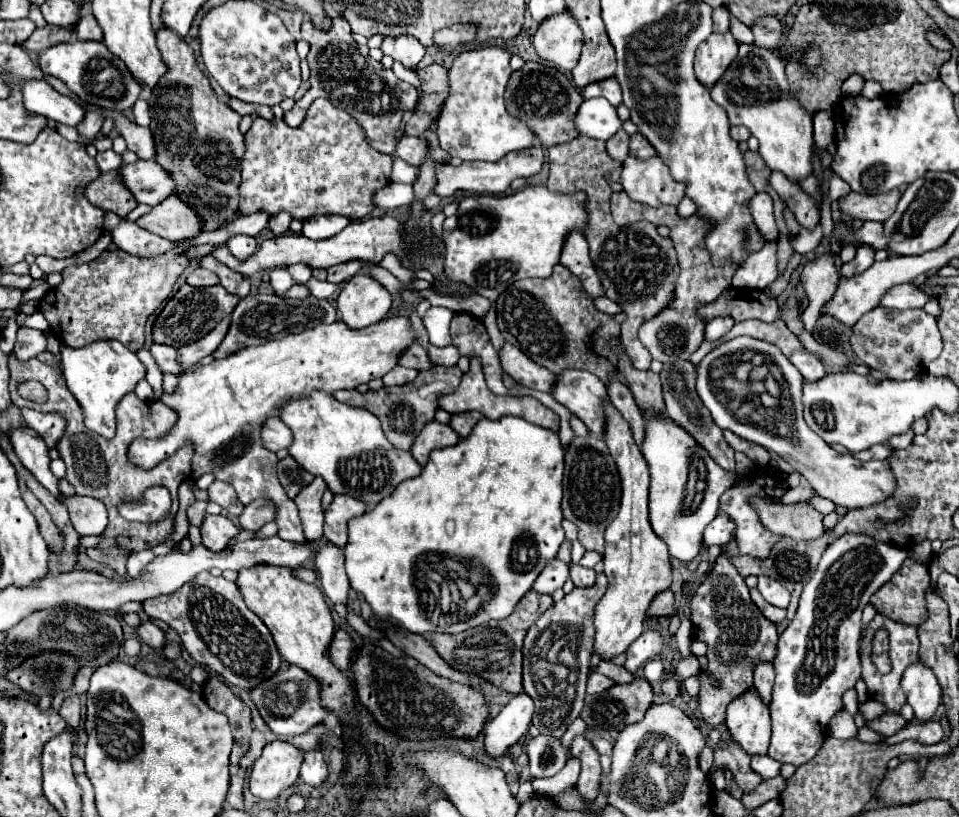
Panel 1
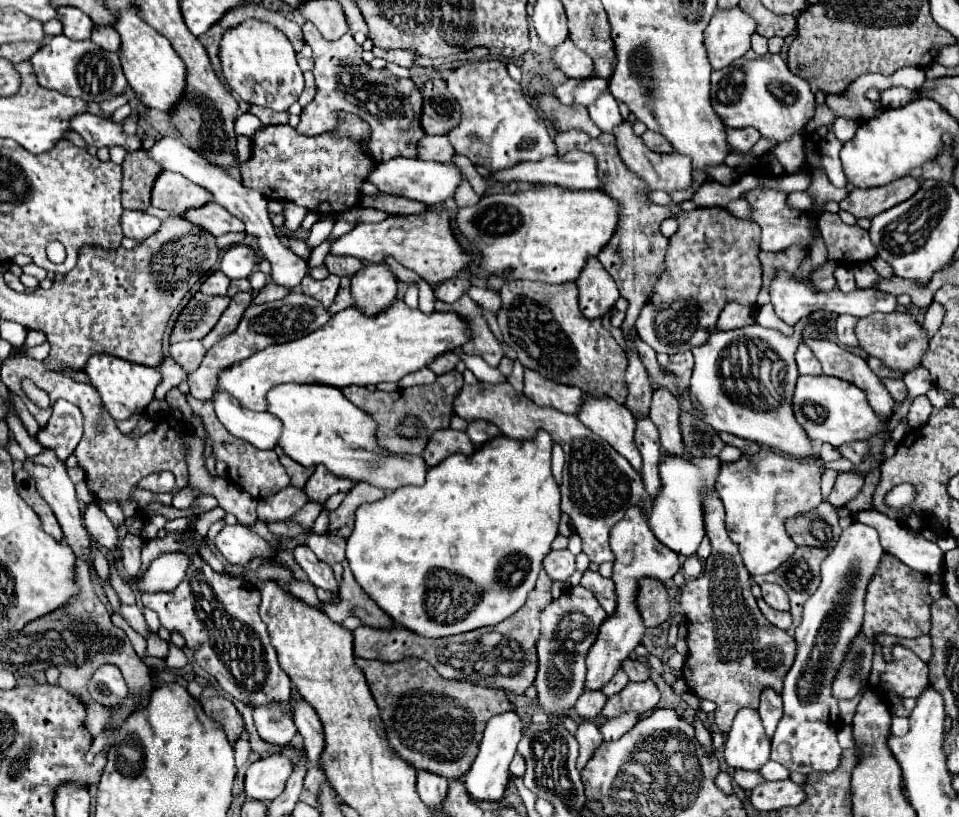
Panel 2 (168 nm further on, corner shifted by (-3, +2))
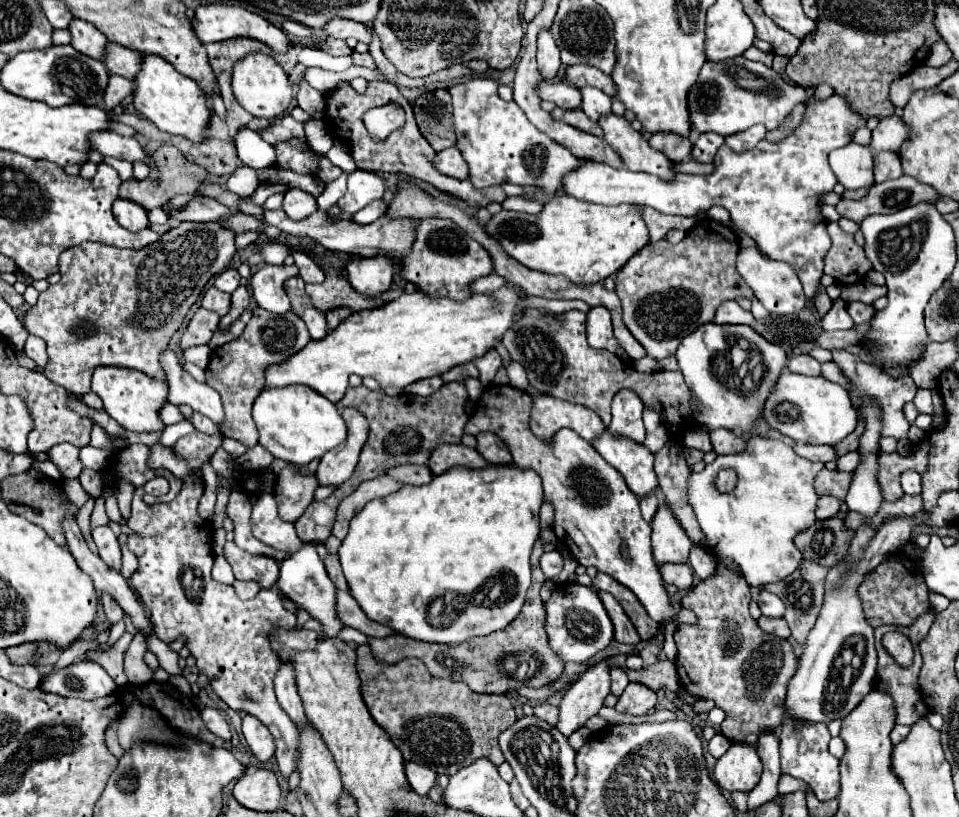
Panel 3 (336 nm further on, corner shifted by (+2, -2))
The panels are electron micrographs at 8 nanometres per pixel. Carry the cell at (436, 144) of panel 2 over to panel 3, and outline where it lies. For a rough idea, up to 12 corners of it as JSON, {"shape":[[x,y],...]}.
{"shape":[[455,146],[435,156],[441,174],[467,180],[467,162]]}

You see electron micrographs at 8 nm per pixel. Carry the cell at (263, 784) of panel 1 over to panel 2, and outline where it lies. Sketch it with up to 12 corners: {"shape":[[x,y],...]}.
{"shape":[[284,754],[256,760],[244,780],[248,798],[282,794],[294,762]]}

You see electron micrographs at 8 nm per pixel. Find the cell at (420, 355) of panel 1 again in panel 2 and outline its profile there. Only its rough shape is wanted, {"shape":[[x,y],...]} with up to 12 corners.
{"shape":[[452,352],[440,354],[428,368],[434,374],[454,370],[460,358]]}

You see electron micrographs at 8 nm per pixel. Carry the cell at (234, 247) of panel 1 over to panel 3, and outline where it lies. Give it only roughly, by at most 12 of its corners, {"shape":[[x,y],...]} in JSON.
{"shape":[[235,268],[215,278],[215,288],[231,294],[241,280]]}

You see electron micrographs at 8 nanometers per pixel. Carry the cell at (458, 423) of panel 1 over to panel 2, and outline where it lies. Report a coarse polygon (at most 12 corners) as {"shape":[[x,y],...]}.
{"shape":[[472,420],[466,434],[476,446],[500,436],[492,422]]}

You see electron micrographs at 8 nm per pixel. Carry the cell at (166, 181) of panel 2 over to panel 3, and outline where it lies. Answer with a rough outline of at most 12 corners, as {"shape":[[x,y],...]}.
{"shape":[[193,198],[175,220],[217,222],[233,216],[213,198]]}

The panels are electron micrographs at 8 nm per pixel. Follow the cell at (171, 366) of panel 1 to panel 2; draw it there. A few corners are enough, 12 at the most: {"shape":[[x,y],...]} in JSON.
{"shape":[[200,340],[170,344],[168,354],[190,374],[206,350]]}

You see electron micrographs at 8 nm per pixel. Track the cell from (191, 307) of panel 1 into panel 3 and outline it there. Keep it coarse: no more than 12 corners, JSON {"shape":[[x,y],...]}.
{"shape":[[199,308],[189,322],[181,348],[207,344],[219,316]]}

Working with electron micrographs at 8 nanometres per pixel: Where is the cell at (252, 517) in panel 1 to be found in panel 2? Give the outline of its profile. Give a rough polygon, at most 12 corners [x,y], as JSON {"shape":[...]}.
{"shape":[[288,486],[258,502],[258,520],[288,520],[306,504],[304,490]]}

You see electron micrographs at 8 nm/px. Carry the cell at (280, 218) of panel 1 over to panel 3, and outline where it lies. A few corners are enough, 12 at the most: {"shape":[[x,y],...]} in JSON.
{"shape":[[291,188],[283,210],[291,220],[303,220],[317,210],[309,192]]}

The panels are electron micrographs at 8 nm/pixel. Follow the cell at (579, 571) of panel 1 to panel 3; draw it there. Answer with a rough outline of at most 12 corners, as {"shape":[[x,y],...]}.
{"shape":[[599,592],[619,644],[639,644],[635,626],[619,602]]}

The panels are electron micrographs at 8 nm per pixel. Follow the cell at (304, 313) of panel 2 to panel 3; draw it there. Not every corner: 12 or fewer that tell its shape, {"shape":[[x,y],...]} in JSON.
{"shape":[[255,308],[245,332],[211,354],[225,438],[257,444],[251,406],[265,368],[311,338],[293,312]]}

